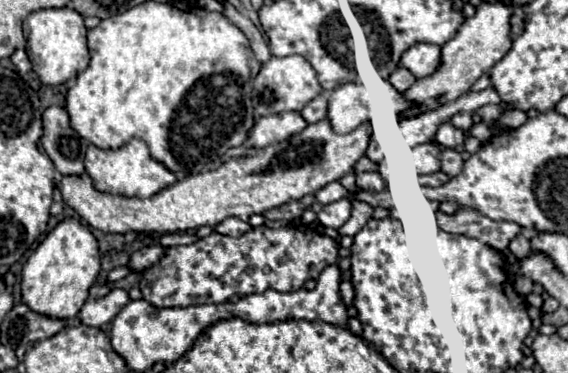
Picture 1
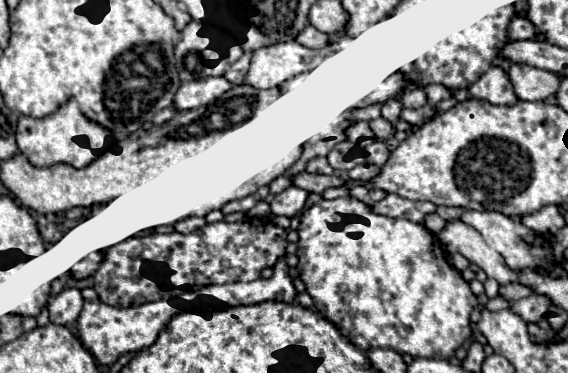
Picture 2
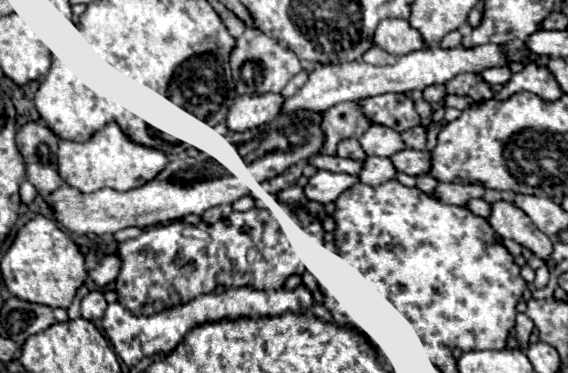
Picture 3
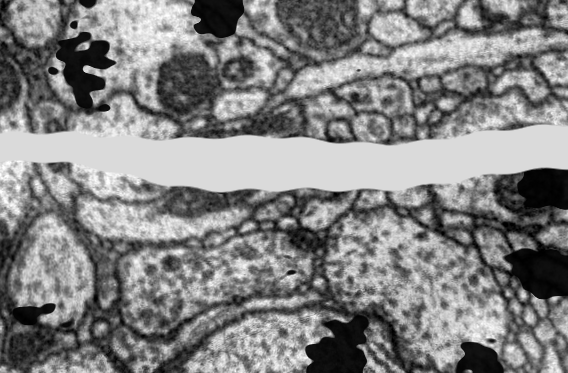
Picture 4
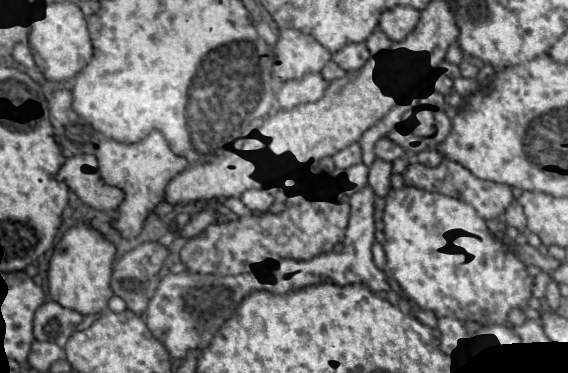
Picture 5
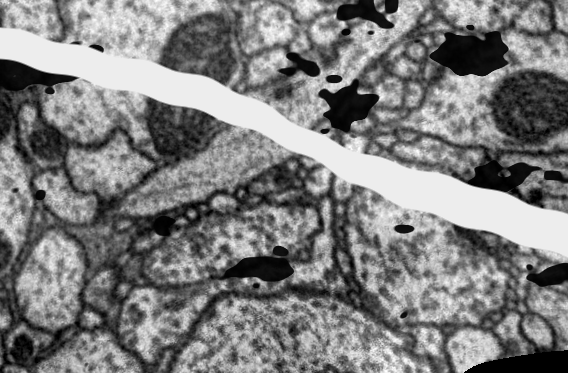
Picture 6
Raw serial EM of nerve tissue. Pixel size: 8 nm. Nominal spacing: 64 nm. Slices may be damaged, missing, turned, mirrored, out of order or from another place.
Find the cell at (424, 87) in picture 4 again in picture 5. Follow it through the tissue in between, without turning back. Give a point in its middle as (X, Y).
(444, 84)

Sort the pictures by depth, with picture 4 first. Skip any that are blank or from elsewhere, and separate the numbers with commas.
4, 3, 2, 1, 6, 5

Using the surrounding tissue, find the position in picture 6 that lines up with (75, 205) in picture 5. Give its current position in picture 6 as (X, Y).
(42, 217)

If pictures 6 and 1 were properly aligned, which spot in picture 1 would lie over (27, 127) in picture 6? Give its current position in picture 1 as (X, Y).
(50, 126)

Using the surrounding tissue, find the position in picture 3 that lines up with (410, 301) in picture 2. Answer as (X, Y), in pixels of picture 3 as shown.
(458, 290)

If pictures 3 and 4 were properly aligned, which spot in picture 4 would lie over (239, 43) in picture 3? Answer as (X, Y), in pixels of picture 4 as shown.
(228, 43)

